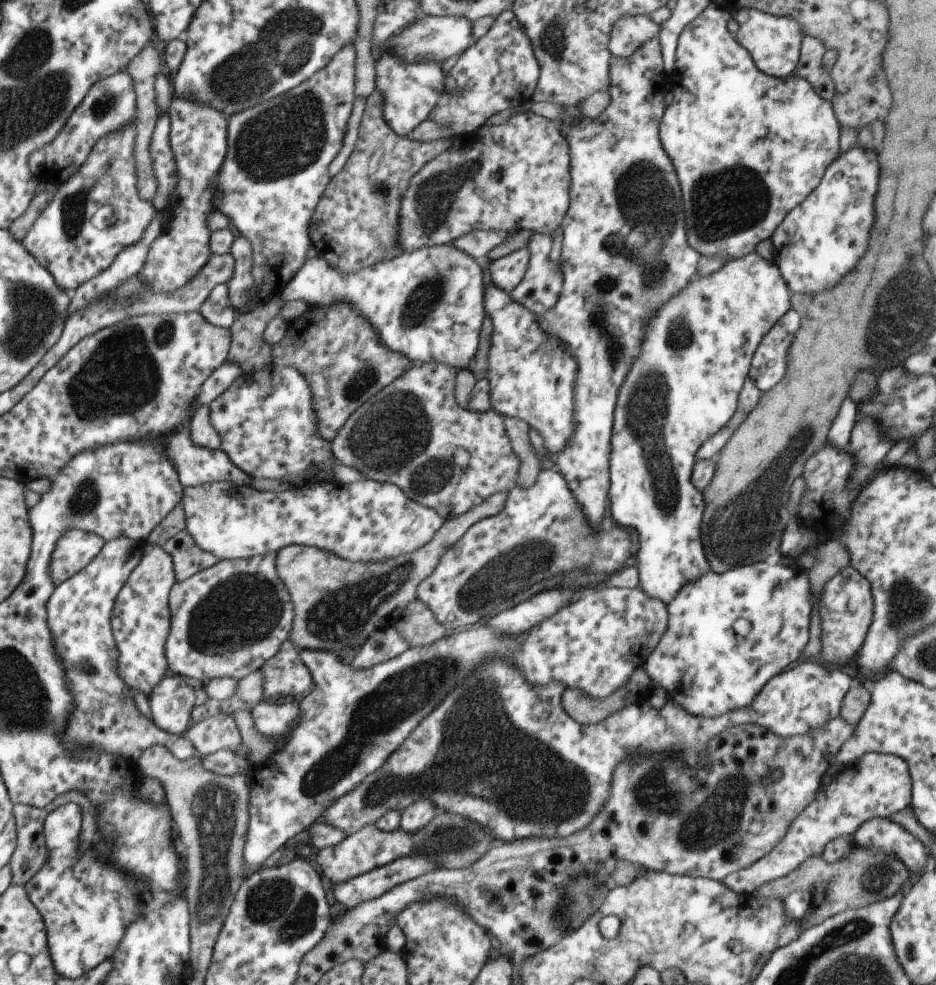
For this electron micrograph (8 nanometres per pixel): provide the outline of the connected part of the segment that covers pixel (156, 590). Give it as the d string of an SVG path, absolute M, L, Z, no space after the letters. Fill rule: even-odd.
M144 542L144 556L136 567L136 574L128 577L128 586L124 586L124 594L120 594L120 602L116 603L116 618L111 618L111 626L116 626L116 642L120 642L119 675L132 687L134 692L143 692L146 696L163 680L169 670L165 655L165 642L171 625L169 594L172 585L178 580L175 577L174 557L163 547Z

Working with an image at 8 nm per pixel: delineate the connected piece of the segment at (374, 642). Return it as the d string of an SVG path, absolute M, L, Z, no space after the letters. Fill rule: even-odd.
M394 626L381 628L370 633L350 663L354 670L369 669L389 661L406 649L409 644L399 635Z

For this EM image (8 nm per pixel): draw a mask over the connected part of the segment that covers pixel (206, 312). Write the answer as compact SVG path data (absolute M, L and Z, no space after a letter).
M227 284L215 286L212 289L210 298L208 298L208 301L205 302L199 312L208 322L217 327L230 329L238 314L230 304Z

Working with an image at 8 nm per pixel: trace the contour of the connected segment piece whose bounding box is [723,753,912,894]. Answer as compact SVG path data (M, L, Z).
M866 753L840 767L827 785L821 785L814 800L791 822L784 838L762 858L723 881L736 894L753 893L764 883L782 878L810 857L820 857L830 840L854 834L860 825L876 817L890 819L911 804L912 779L907 762L891 753Z

